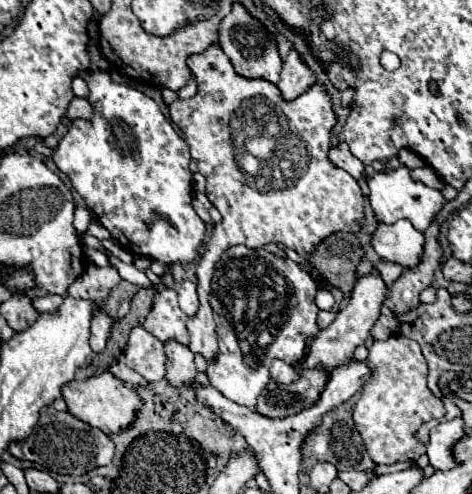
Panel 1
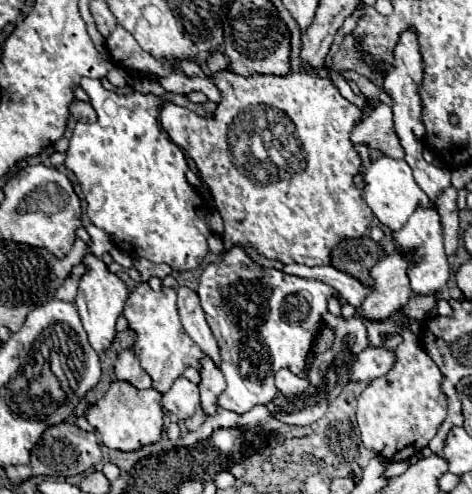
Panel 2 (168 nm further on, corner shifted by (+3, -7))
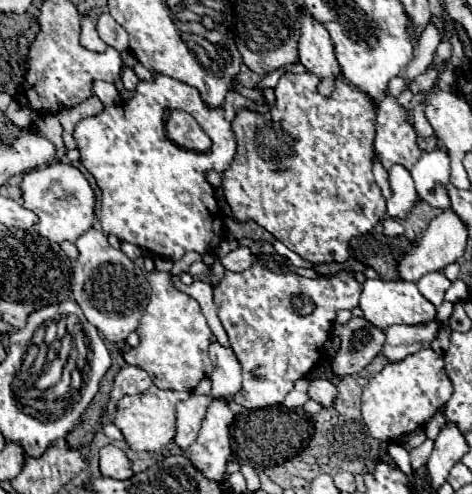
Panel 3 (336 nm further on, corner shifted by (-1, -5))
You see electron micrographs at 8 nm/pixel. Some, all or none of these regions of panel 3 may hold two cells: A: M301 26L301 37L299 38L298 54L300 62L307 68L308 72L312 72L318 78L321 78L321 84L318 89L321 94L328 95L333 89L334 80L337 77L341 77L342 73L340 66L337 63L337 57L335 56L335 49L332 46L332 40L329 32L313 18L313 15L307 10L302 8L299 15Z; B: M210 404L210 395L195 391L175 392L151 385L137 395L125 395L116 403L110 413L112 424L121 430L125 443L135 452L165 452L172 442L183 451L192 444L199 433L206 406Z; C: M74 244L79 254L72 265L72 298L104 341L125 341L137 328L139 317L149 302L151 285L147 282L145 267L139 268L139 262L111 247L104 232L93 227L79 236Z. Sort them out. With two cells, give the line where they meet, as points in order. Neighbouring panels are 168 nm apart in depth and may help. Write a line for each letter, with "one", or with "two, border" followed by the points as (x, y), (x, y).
A: one
B: two, border (189, 393), (186, 398), (182, 399), (175, 406), (175, 434), (173, 441)
C: one

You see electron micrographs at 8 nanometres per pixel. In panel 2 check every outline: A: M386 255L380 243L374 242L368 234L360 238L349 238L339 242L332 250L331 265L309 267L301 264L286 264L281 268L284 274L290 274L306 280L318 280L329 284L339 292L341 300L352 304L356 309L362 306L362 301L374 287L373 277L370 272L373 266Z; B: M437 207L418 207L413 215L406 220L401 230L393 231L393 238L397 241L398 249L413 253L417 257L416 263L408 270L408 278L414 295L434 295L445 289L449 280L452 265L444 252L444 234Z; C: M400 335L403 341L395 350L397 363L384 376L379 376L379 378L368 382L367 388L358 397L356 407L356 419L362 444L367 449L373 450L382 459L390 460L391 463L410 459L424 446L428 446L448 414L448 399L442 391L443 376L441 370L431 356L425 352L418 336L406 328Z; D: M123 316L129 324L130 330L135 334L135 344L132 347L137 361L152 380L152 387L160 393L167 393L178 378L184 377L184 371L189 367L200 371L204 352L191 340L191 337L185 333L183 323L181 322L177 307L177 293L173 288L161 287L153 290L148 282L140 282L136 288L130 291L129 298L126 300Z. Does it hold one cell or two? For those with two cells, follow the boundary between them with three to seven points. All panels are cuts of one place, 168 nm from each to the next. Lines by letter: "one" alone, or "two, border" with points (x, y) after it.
A: two, border (330, 265), (346, 271), (370, 288)
B: one
C: one
D: one

